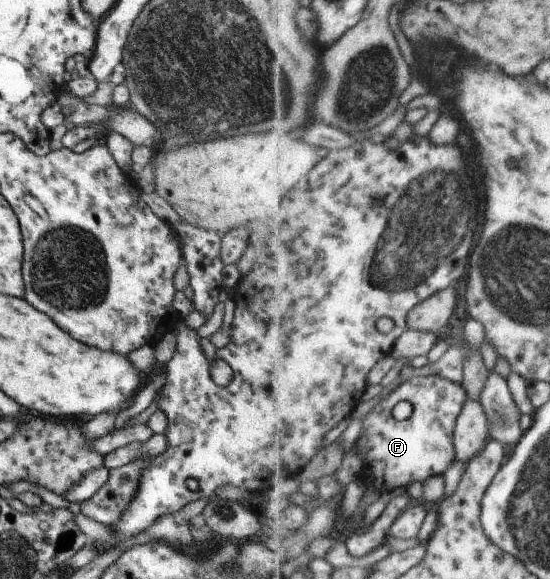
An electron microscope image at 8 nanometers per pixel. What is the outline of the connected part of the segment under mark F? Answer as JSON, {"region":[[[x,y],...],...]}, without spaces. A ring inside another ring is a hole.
{"region":[[[427,375],[410,378],[408,381],[399,384],[387,394],[374,408],[371,409],[363,420],[363,428],[356,440],[356,445],[365,456],[365,468],[357,476],[365,486],[371,486],[380,493],[392,492],[397,488],[407,488],[413,482],[424,482],[432,476],[439,476],[453,464],[457,459],[456,455],[456,422],[464,410],[468,392],[461,383],[453,382],[452,379],[441,375]],[[399,402],[409,402],[412,405],[412,414],[404,421],[395,420],[393,408]]]}

